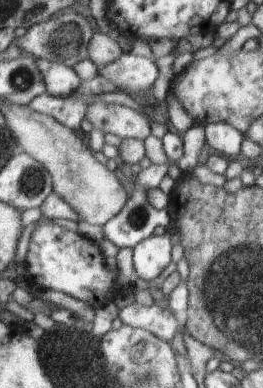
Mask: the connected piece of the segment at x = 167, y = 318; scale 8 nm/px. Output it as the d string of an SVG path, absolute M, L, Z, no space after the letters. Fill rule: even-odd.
M133 302L119 311L119 318L123 324L149 331L152 335L169 343L177 330L184 330L172 311L166 311L155 304L145 306Z

